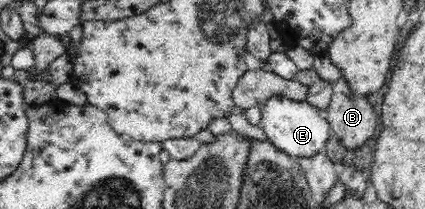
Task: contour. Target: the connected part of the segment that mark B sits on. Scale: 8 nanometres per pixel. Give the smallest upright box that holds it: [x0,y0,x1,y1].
[324,78,377,152]

